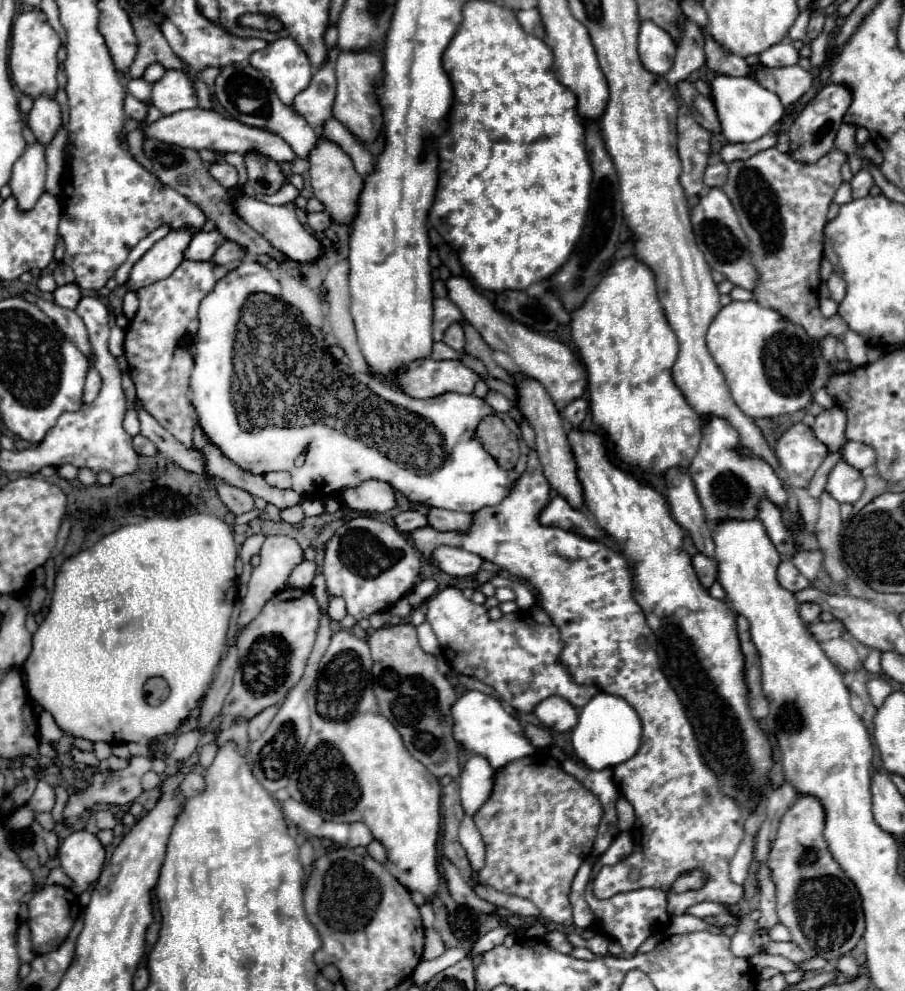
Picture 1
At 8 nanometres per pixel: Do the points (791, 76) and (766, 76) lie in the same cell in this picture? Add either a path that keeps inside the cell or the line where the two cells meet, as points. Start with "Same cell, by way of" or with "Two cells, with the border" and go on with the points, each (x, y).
Same cell, by way of (779, 75)

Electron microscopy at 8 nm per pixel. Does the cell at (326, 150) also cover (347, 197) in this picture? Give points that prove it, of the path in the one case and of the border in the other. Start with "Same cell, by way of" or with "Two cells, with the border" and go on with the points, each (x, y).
Same cell, by way of (337, 174)

